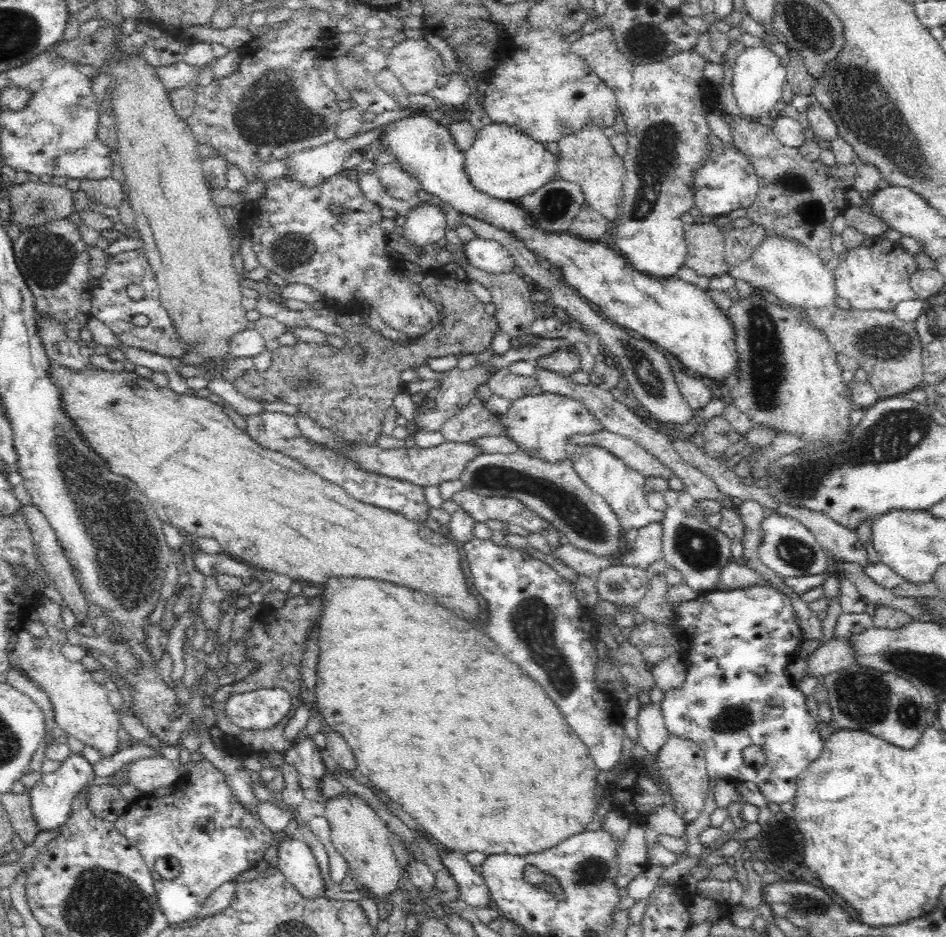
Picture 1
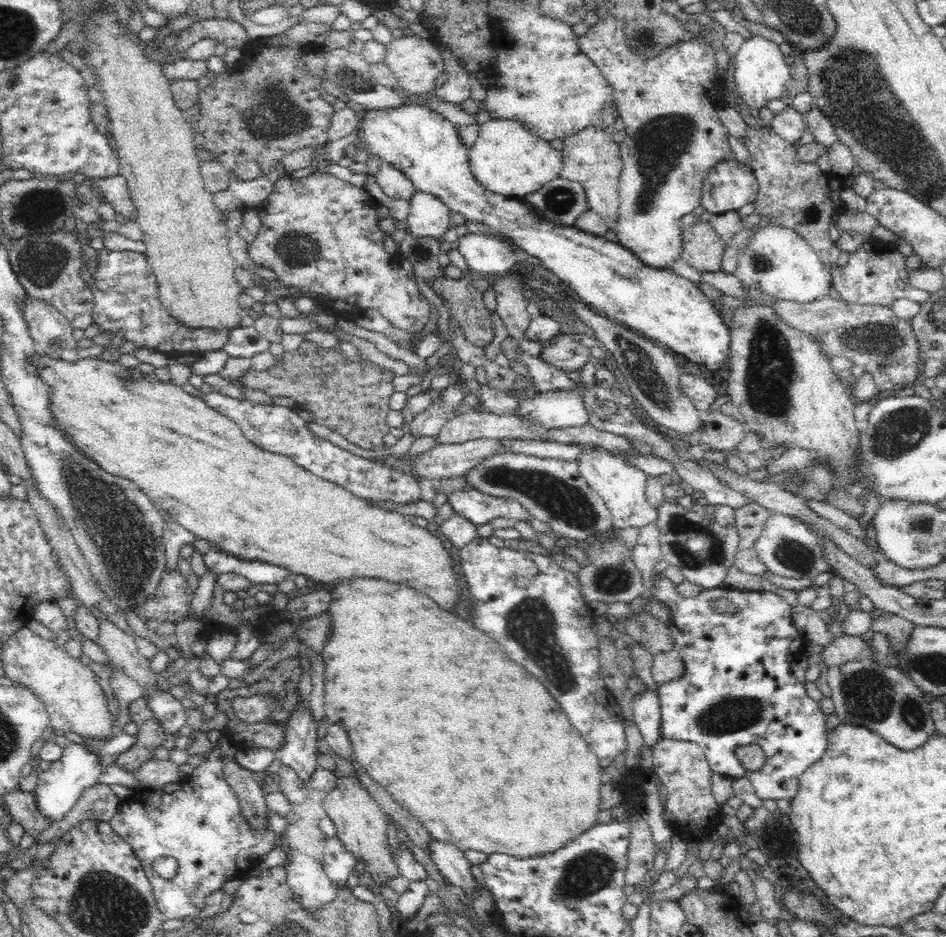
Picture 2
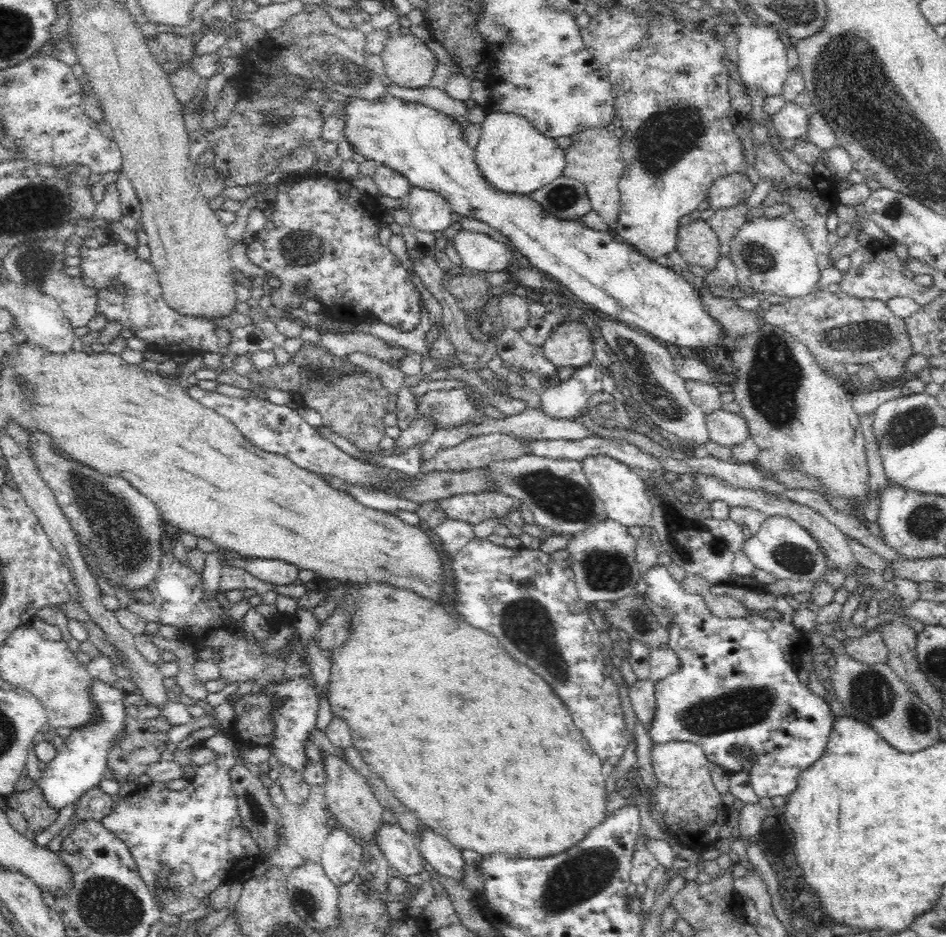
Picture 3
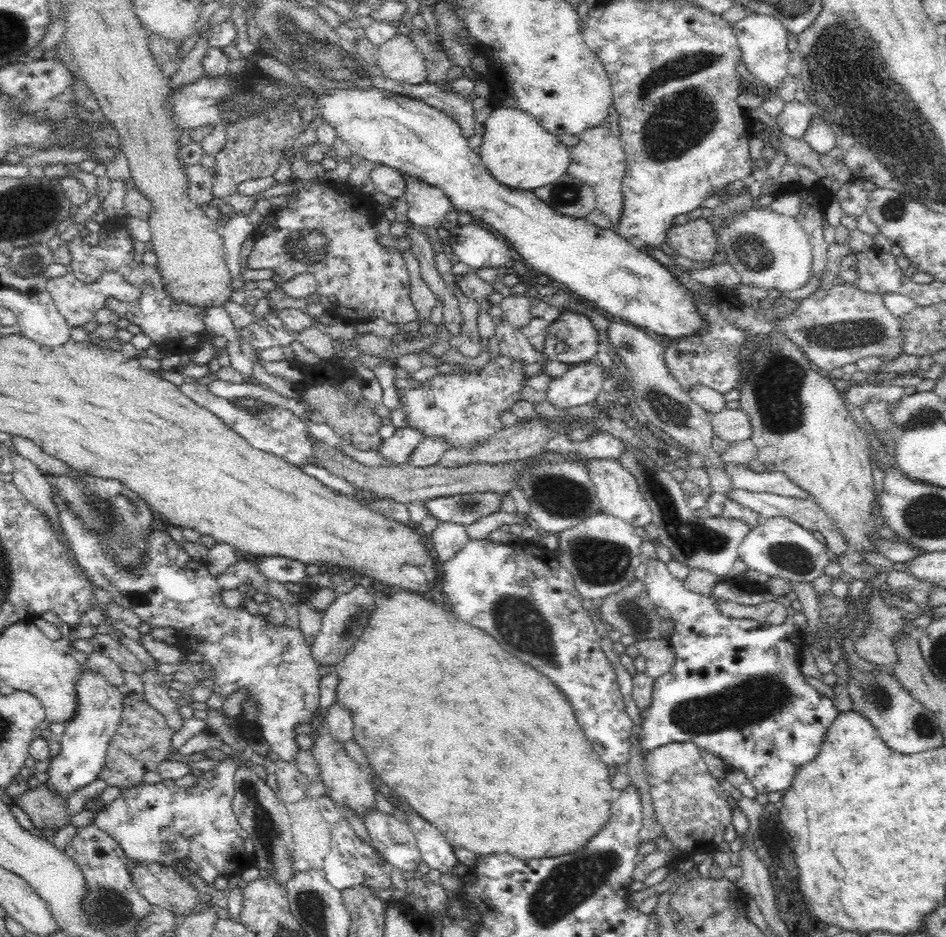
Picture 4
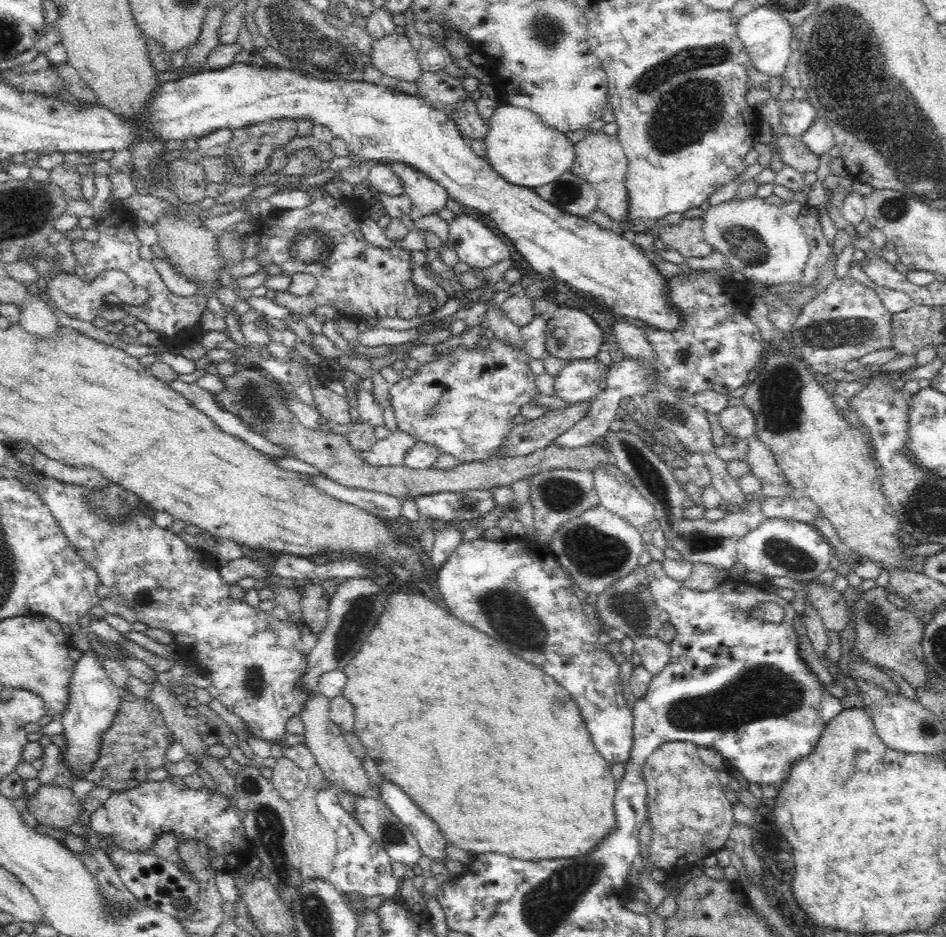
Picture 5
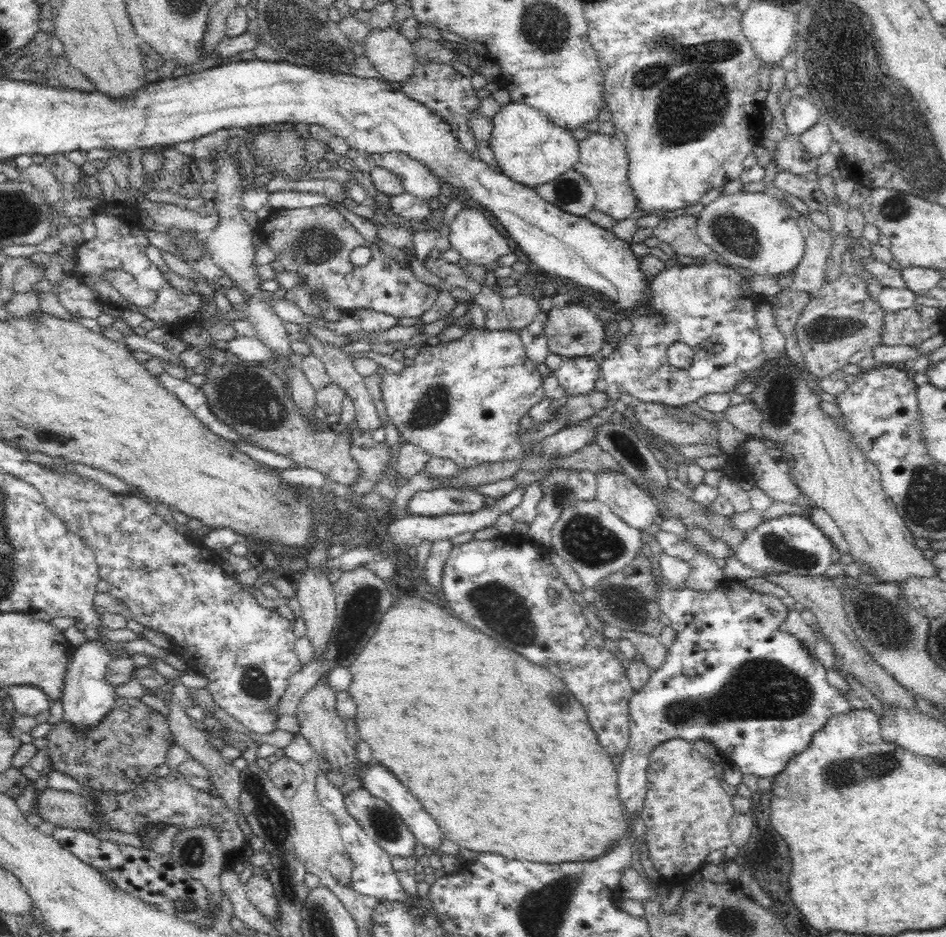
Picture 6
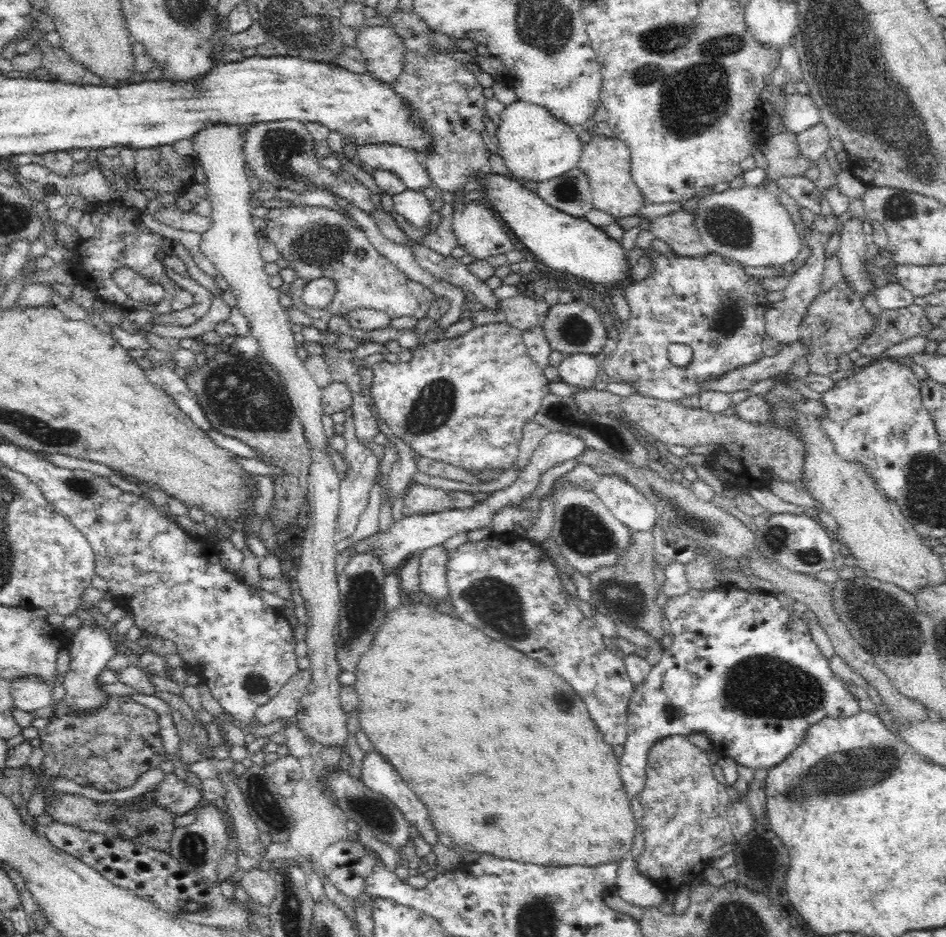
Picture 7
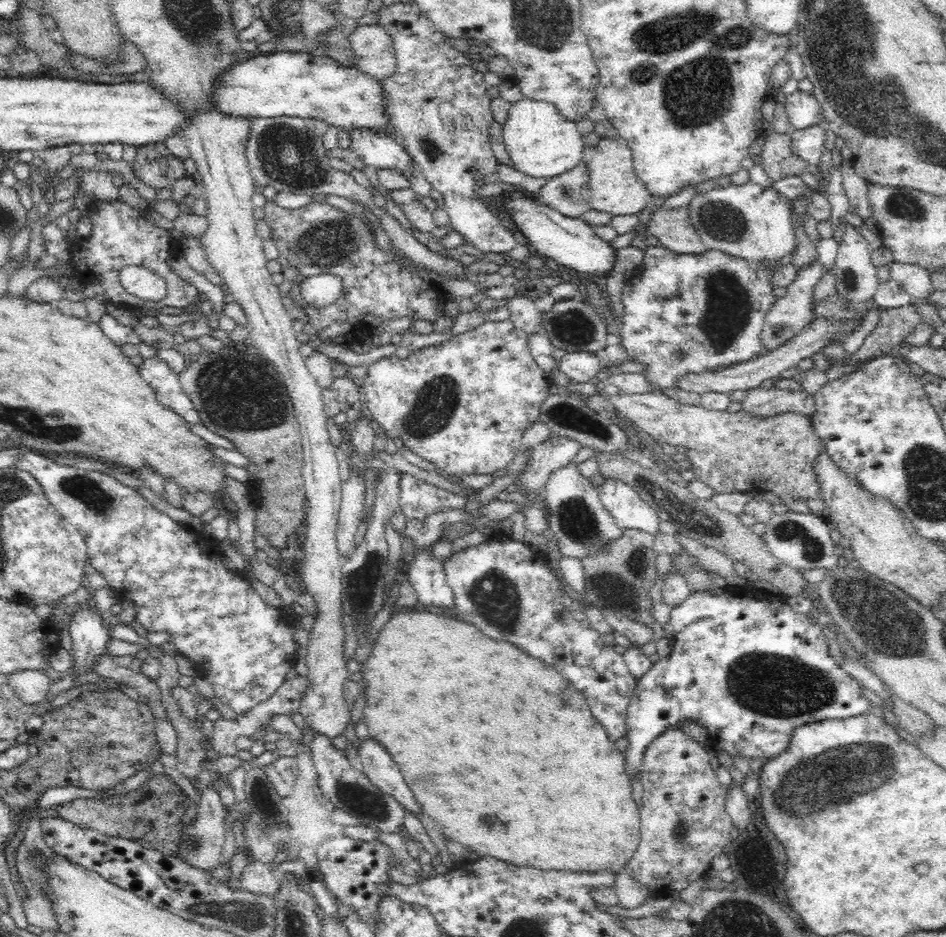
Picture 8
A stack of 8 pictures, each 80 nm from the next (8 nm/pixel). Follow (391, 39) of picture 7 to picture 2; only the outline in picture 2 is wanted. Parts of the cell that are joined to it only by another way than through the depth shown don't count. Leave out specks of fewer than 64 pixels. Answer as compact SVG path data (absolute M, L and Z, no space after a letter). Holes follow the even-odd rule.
M403 35L401 38L392 39L392 42L387 44L384 63L392 75L396 76L399 88L413 95L432 91L435 88L434 81L446 69L446 61L434 40L422 39L416 35Z

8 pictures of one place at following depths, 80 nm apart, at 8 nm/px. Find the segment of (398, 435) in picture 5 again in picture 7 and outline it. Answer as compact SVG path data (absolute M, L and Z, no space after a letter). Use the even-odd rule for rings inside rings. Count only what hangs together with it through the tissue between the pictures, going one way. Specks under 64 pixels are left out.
M353 416L348 417L343 425L345 430L342 436L346 442L344 455L346 456L347 462L349 462L349 471L347 472L347 477L342 479L340 483L340 504L339 515L337 516L338 539L352 536L352 533L356 530L358 518L360 518L360 514L364 512L368 504L368 493L374 484L374 479L378 473L377 470L381 461L381 457L378 454L374 454L368 447L357 440Z

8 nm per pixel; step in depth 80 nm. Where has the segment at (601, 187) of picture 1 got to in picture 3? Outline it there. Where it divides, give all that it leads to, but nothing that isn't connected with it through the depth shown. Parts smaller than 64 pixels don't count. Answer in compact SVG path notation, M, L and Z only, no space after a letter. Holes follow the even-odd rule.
M606 127L586 128L582 132L572 136L573 143L566 151L566 168L563 175L579 180L586 187L592 208L600 213L600 216L613 227L616 224L620 212L620 191L618 190L620 176L624 172L624 157L621 151L621 139L615 132L608 131Z

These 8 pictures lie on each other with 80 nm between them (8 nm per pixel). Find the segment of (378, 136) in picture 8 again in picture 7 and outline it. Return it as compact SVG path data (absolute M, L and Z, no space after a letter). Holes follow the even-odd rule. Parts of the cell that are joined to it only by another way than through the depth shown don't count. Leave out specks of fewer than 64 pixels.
M364 143L356 146L357 156L373 169L384 169L395 172L406 188L420 191L428 186L435 188L431 176L425 169L419 155L414 151L394 145L380 143Z

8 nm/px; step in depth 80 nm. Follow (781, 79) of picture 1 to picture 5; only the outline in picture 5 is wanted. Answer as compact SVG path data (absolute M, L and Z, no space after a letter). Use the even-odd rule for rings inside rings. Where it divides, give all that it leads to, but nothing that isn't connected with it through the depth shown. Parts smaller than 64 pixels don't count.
M757 6L739 18L736 30L737 36L744 43L748 55L752 59L752 66L756 70L764 72L770 79L782 77L786 64L788 64L788 58L793 51L790 49L790 42L793 39L793 27L790 22L776 9L768 6Z

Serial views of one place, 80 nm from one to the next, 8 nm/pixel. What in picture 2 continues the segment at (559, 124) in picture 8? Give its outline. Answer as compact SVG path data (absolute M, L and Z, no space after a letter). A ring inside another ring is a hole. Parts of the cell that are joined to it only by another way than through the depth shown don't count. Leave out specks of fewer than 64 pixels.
M491 117L480 125L479 136L470 148L470 169L476 182L492 193L523 198L560 177L563 164L560 152L548 141L528 131L520 121Z

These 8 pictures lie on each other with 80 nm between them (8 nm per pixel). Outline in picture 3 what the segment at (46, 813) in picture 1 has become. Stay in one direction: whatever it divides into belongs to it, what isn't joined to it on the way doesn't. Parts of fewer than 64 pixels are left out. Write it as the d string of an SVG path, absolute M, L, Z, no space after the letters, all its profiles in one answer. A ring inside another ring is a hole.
M93 678L88 689L91 701L97 706L95 721L71 730L71 734L64 740L64 745L58 749L58 754L47 768L41 772L41 778L36 785L42 790L44 799L49 807L61 810L76 802L82 795L92 788L98 787L104 780L107 769L107 756L111 750L117 732L123 730L125 719L125 704L122 690L111 684Z

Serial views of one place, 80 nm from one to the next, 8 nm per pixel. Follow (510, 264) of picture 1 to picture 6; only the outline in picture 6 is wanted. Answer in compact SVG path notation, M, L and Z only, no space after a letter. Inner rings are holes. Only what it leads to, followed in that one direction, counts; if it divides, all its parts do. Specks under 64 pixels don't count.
M462 208L455 216L450 224L450 246L470 264L480 264L490 271L501 256L511 252L508 240L478 209Z

